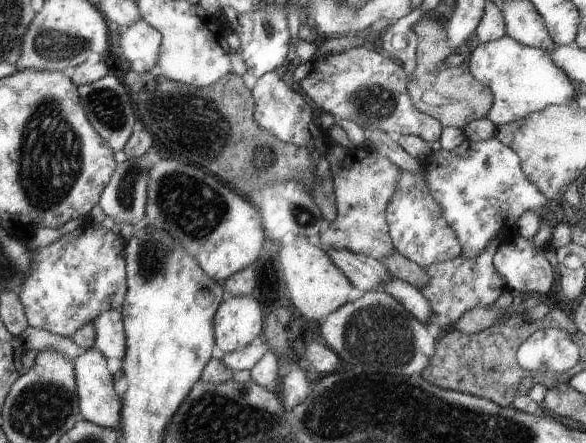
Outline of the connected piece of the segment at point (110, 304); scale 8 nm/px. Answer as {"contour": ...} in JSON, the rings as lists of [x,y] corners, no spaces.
{"contour":[[[82,225],[59,241],[31,251],[31,272],[20,290],[27,322],[33,328],[40,328],[57,336],[71,338],[85,324],[94,322],[103,312],[120,309],[128,295],[128,261],[125,259],[127,241],[106,228],[83,229]]]}

